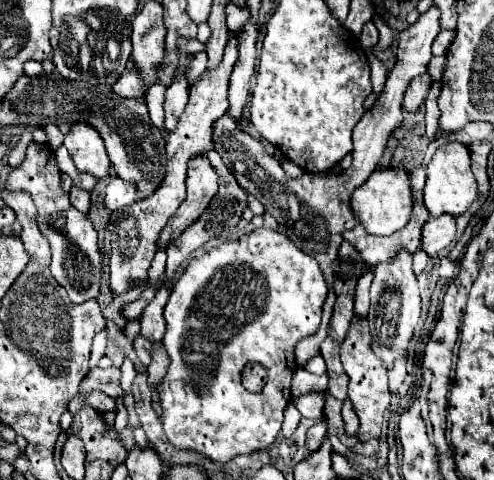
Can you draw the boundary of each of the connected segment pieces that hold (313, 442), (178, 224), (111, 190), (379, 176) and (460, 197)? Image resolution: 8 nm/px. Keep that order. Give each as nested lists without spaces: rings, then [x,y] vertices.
[[[318,423],[311,427],[306,435],[306,446],[310,451],[316,451],[326,437],[326,423]]]
[[[206,155],[192,157],[188,161],[188,177],[186,177],[188,195],[180,205],[180,209],[176,211],[176,215],[172,215],[172,219],[168,221],[168,227],[164,227],[158,245],[168,247],[170,245],[168,239],[180,237],[180,233],[204,213],[216,191],[218,191],[218,175],[214,167],[208,163],[208,157]]]
[[[114,179],[108,187],[106,187],[106,195],[104,195],[104,207],[114,213],[120,211],[128,205],[134,203],[136,197],[136,189],[132,187],[132,183],[124,183],[122,179]]]
[[[398,167],[376,169],[368,177],[368,183],[360,185],[350,195],[350,207],[352,207],[352,213],[356,215],[358,223],[370,235],[392,235],[392,233],[400,231],[408,223],[410,213],[412,213],[412,195],[410,195],[408,173]]]
[[[446,143],[442,145],[432,161],[428,163],[428,179],[424,185],[424,205],[432,217],[448,215],[462,215],[470,203],[476,199],[476,181],[470,171],[470,153],[462,143]]]

